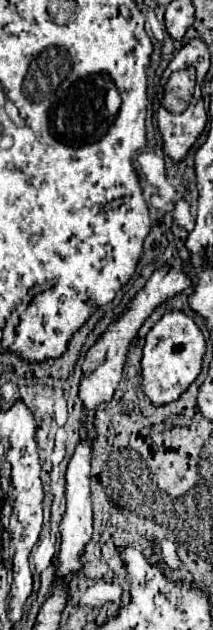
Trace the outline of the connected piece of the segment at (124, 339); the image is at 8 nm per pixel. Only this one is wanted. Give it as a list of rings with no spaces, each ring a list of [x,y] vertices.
[[[163,265],[161,269],[157,269],[149,277],[149,281],[143,285],[143,289],[125,305],[123,313],[115,321],[111,321],[107,331],[103,331],[99,335],[99,339],[93,343],[93,347],[87,349],[83,365],[81,365],[83,375],[81,375],[81,383],[79,383],[79,397],[81,397],[83,405],[85,405],[85,419],[89,423],[93,423],[95,409],[101,403],[109,403],[113,399],[113,393],[115,393],[115,389],[117,389],[117,385],[121,381],[121,371],[123,371],[123,365],[125,365],[127,351],[129,351],[131,341],[135,339],[137,331],[145,323],[145,319],[155,311],[157,305],[161,305],[169,297],[177,295],[179,291],[187,289],[189,285],[191,285],[191,281],[187,279],[187,275],[183,275],[181,271],[175,271],[175,269],[167,267],[167,265]]]

